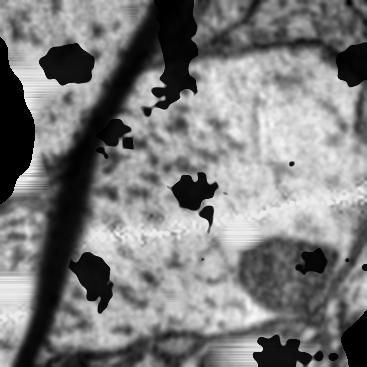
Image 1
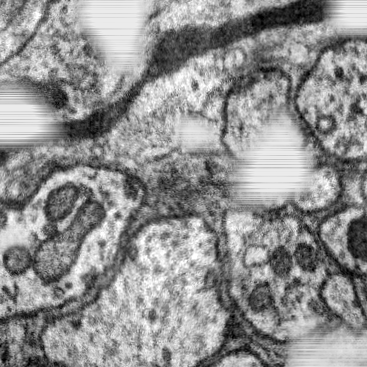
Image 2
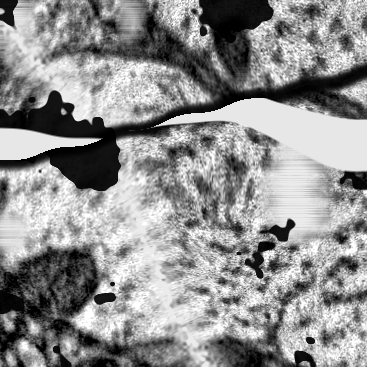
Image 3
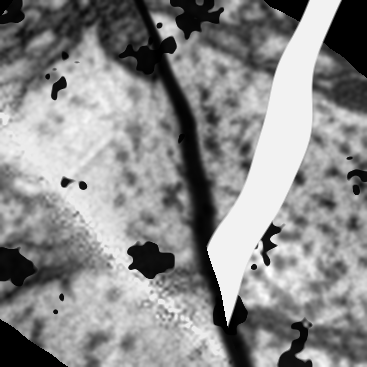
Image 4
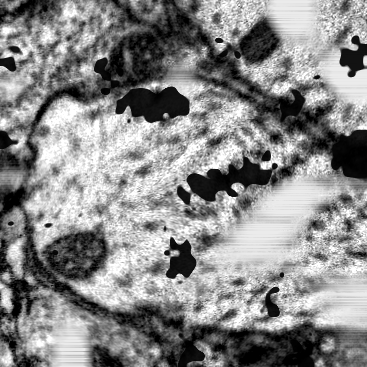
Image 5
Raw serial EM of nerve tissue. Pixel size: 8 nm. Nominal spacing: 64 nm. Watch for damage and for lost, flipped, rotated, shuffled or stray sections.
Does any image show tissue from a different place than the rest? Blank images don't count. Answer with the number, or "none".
2

